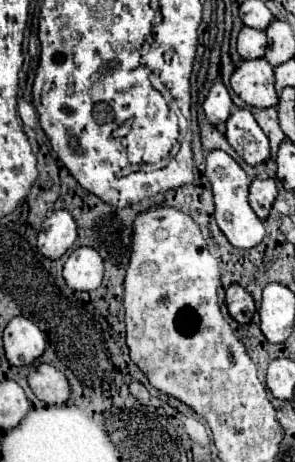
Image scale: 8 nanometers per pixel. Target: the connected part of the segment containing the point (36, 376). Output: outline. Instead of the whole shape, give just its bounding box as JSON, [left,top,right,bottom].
[28,364,70,404]

